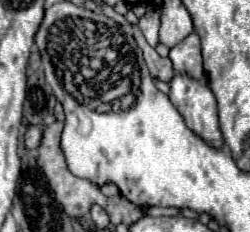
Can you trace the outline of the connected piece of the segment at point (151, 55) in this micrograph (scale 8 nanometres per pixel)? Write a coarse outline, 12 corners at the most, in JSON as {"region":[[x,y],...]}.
{"region":[[132,25],[138,47],[152,77],[170,81],[174,75],[170,59],[162,59],[144,39],[138,25]]}

